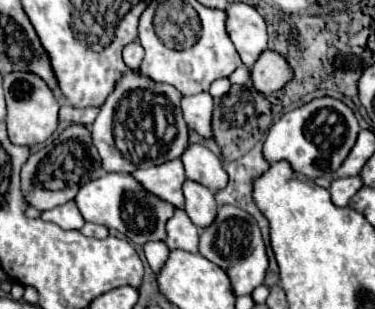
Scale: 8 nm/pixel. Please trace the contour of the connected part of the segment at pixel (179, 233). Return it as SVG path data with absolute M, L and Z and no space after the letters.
M175 210L175 216L171 218L171 222L167 222L167 242L169 250L187 250L197 254L199 250L199 230L197 226L189 220L189 216L185 214L185 210Z

